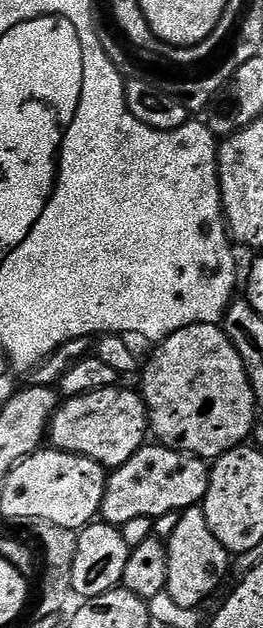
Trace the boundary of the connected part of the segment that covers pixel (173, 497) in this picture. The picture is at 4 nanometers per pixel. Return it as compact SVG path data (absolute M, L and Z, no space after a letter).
M156 446L139 448L125 464L106 478L100 514L104 522L112 523L119 529L127 521L135 521L135 517L155 520L172 511L180 513L198 506L204 500L210 464L198 456L176 451L173 447Z

